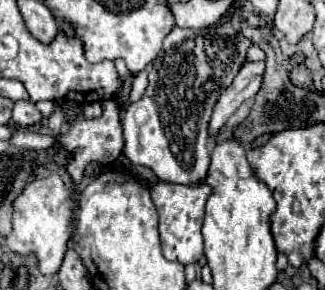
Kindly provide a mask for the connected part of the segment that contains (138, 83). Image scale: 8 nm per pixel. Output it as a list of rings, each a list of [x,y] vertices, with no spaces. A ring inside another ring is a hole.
[[[149,64],[145,70],[141,71],[137,77],[134,77],[132,83],[133,93],[131,93],[131,99],[137,99],[137,97],[141,97],[141,93],[143,93],[143,89],[148,85],[148,73],[152,69],[153,64]]]

